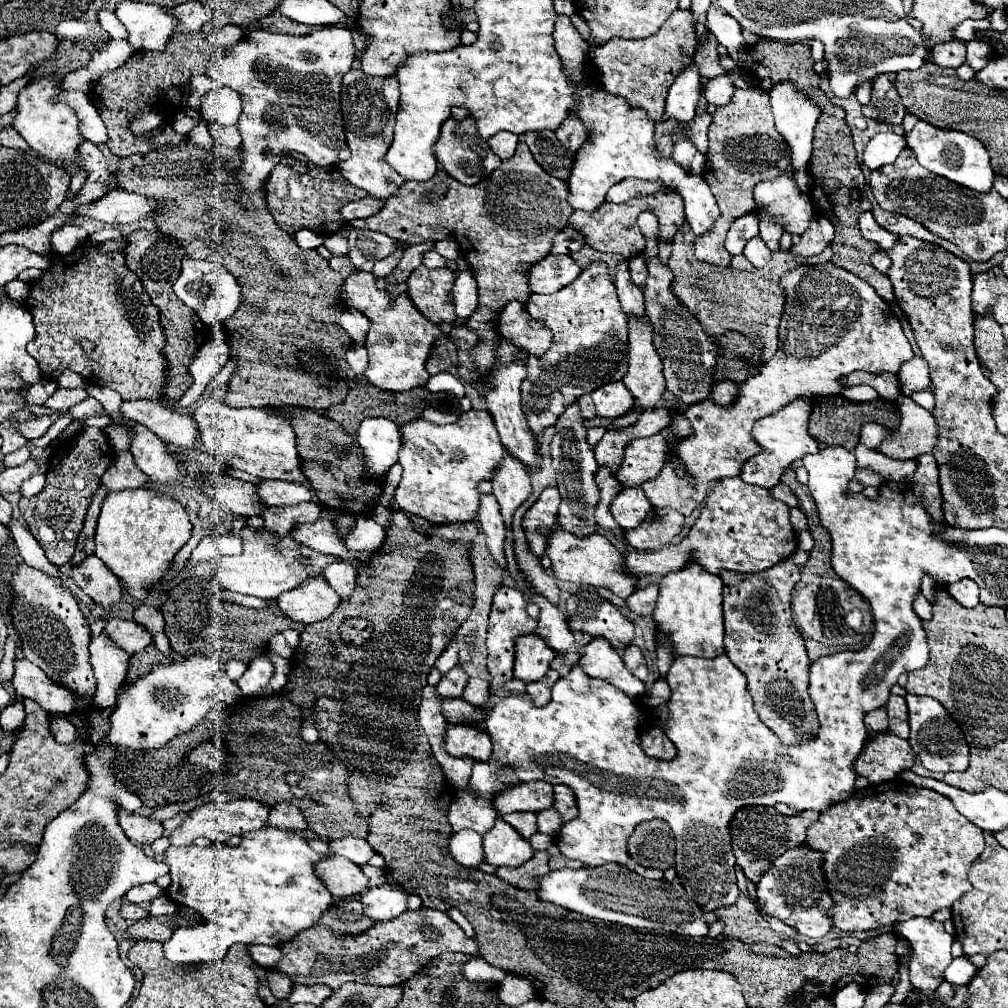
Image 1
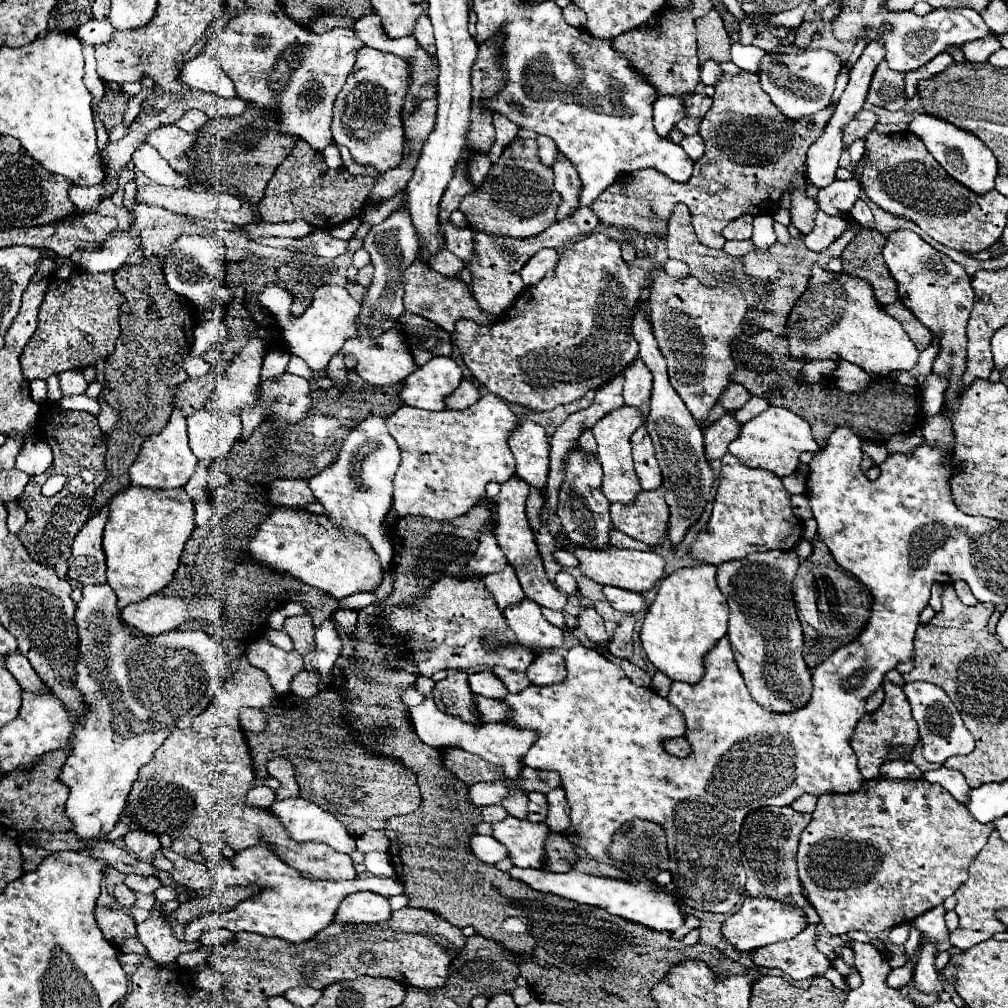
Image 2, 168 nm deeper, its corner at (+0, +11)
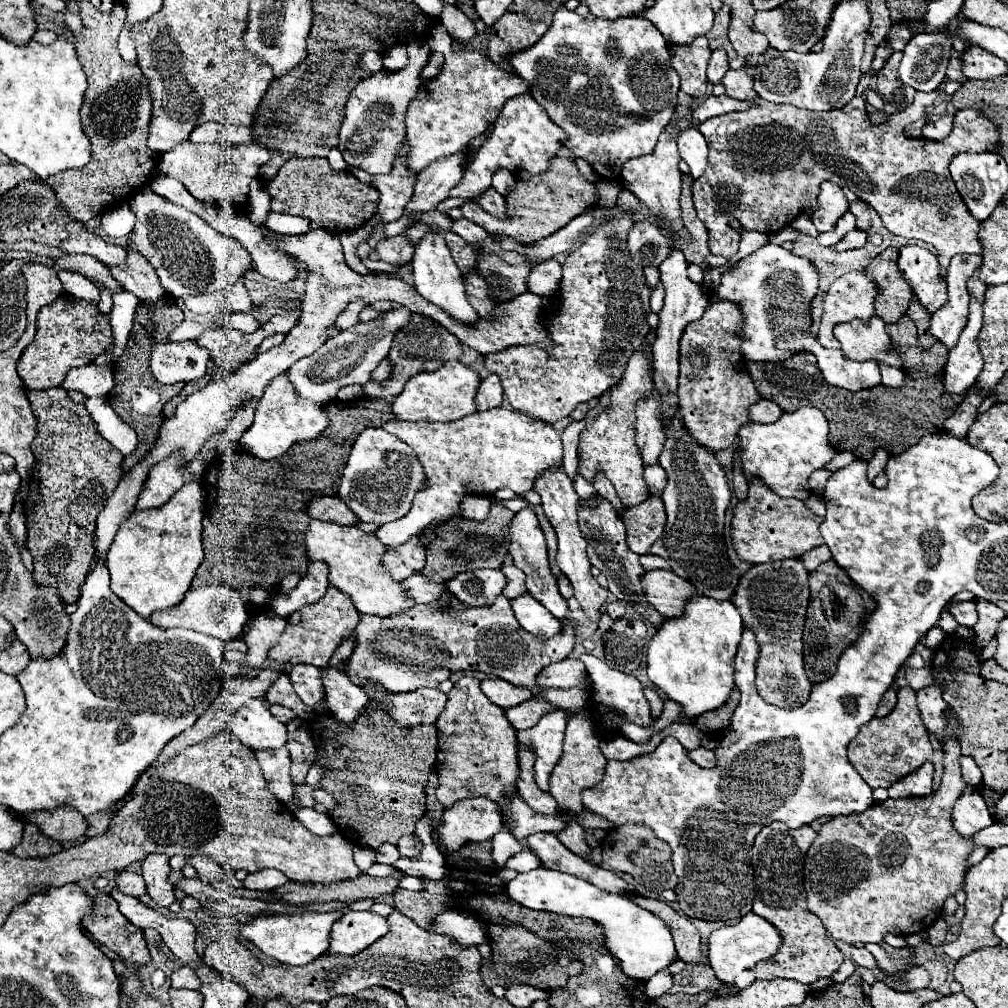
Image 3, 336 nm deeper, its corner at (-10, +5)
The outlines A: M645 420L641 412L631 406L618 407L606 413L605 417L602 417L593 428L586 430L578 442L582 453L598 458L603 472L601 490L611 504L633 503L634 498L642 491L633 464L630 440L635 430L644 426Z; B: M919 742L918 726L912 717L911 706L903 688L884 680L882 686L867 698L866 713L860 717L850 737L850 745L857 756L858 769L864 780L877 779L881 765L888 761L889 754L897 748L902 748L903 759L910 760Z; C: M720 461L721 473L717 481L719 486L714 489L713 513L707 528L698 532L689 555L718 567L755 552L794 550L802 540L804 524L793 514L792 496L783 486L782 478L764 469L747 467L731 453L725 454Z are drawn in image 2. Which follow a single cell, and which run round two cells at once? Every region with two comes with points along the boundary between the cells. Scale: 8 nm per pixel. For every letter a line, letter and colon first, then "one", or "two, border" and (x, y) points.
A: two, border (590, 429), (593, 440), (597, 445), (597, 456)
B: two, border (882, 685), (882, 703), (871, 712), (866, 713)
C: one

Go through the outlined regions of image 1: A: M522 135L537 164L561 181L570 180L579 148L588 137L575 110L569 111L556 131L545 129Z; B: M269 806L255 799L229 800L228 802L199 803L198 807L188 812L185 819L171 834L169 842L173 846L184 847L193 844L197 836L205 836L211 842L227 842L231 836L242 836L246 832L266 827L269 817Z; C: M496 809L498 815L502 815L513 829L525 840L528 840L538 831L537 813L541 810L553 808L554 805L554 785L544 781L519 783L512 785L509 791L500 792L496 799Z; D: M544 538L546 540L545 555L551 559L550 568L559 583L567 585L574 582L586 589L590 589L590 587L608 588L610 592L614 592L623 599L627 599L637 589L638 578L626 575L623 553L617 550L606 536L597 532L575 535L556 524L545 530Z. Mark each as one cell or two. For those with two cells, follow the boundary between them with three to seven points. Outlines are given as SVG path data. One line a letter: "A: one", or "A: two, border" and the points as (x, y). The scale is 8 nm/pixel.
A: two, border (555, 131), (557, 139), (576, 154)
B: one
C: two, border (536, 813), (532, 811), (515, 811), (501, 814)
D: one

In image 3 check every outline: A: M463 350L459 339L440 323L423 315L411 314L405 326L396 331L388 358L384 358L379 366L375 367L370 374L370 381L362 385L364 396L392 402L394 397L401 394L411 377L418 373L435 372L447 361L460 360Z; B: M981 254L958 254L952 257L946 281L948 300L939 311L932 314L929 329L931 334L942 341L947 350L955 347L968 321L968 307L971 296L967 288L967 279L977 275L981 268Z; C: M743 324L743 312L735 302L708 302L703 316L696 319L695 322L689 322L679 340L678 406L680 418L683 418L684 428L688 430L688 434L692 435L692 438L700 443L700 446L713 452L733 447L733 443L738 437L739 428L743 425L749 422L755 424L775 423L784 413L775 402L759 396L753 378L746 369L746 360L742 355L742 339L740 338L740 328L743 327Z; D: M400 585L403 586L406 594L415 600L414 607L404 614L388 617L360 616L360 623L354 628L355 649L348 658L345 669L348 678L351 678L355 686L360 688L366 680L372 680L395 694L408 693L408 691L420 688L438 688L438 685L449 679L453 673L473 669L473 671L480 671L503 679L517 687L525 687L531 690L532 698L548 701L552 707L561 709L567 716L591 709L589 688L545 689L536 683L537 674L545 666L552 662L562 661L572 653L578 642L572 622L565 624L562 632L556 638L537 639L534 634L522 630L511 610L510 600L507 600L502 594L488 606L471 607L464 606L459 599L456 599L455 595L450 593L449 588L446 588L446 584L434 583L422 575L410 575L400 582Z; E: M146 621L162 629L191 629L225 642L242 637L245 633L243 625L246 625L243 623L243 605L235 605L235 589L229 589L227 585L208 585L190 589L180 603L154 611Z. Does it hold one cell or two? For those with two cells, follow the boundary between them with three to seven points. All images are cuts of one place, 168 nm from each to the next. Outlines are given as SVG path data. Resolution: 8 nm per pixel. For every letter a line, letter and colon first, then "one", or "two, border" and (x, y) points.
A: two, border (388, 357), (392, 366), (391, 377), (381, 382), (370, 380)
B: one
C: two, border (761, 398), (747, 409), (750, 421)
D: two, border (445, 588), (435, 599), (416, 604)
E: one

